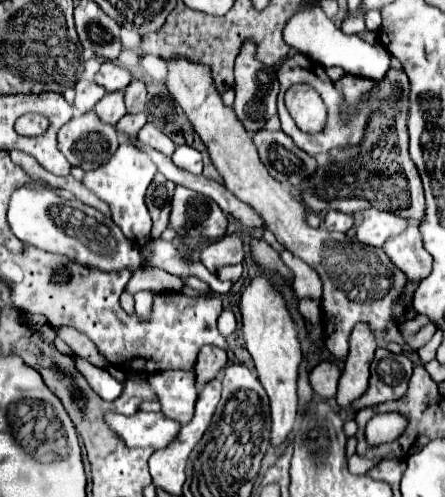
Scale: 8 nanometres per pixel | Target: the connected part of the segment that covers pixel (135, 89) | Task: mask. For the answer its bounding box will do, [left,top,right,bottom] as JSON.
[124,81,146,113]

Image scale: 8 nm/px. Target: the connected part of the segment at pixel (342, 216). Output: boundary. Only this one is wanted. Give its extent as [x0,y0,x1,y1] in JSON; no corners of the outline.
[324,211,354,233]

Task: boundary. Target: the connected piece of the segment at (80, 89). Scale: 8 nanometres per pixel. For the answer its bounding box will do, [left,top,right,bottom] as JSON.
[74,79,104,113]

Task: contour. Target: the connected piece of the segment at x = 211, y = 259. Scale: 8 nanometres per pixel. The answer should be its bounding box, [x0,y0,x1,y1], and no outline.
[200,233,244,273]

